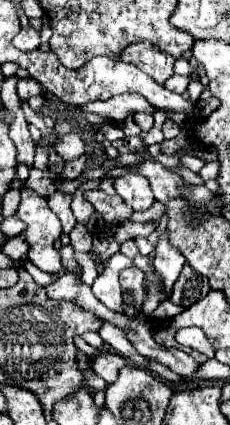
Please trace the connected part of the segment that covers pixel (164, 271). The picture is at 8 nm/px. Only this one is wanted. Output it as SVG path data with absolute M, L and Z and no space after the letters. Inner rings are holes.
M162 234L158 244L156 244L156 254L154 254L154 270L156 274L160 276L160 282L162 282L162 292L166 296L172 294L172 286L176 282L176 278L180 276L180 270L184 266L184 256L172 248L168 244L168 236Z

